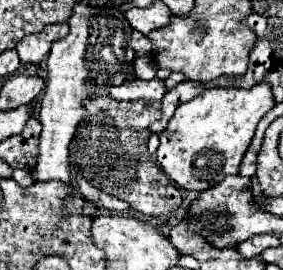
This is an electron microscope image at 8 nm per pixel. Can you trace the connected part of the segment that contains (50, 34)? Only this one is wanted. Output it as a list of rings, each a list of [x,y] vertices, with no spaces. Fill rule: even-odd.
[[[68,22],[50,24],[38,34],[28,34],[16,46],[16,50],[20,54],[20,60],[22,62],[34,62],[34,64],[42,62],[48,56],[52,42],[58,40],[58,38],[64,38],[66,34],[68,34]]]

